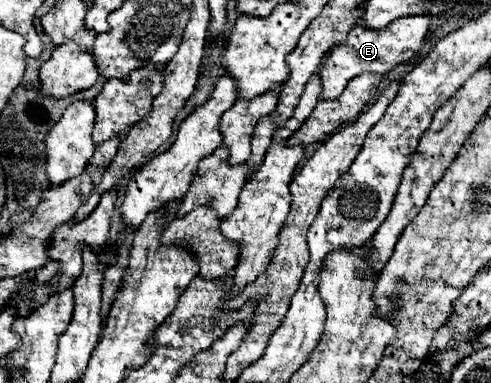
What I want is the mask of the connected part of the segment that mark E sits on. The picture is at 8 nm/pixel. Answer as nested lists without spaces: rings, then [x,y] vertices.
[[[429,16],[399,18],[399,20],[393,20],[391,24],[387,24],[387,28],[383,28],[383,30],[369,30],[361,24],[355,26],[349,32],[347,40],[327,54],[327,58],[319,70],[321,84],[323,84],[321,100],[337,98],[343,92],[343,88],[347,86],[347,82],[361,72],[371,72],[371,74],[383,76],[389,70],[393,70],[397,64],[411,60],[413,54],[419,50],[427,28],[429,28]]]

